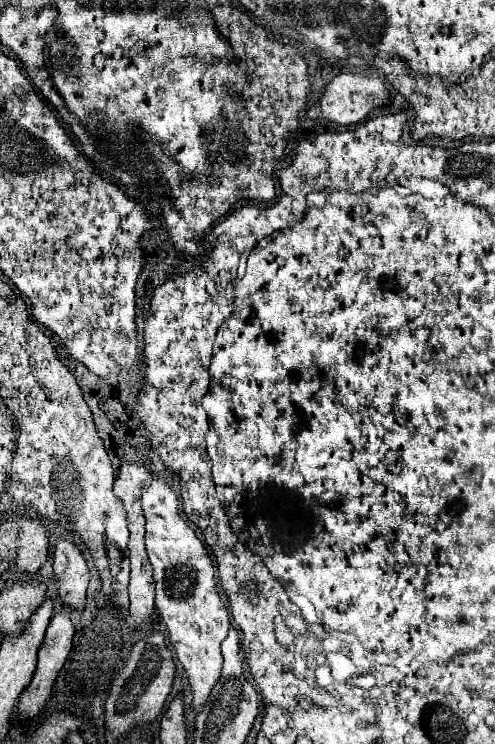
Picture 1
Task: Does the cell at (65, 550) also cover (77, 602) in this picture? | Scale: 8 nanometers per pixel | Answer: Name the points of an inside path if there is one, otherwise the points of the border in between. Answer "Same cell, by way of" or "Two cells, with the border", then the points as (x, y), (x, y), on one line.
Same cell, by way of (72, 556)

